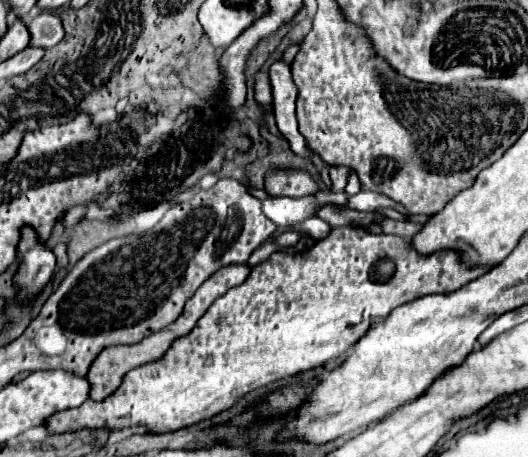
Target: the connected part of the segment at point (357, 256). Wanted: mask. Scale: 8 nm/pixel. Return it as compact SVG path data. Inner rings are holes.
M338 226L326 238L318 240L310 250L298 254L280 250L274 252L268 260L252 268L244 284L220 296L220 300L208 308L208 314L198 320L192 332L176 338L160 360L132 368L112 396L100 402L88 398L80 408L56 412L44 426L50 430L50 434L76 432L84 428L106 428L114 432L132 426L146 426L150 434L168 434L178 428L198 424L224 410L230 410L240 398L258 388L324 366L328 360L338 358L368 332L374 318L388 316L396 306L416 300L424 294L452 292L488 270L490 266L464 266L456 252L434 252L432 256L420 256L408 246L406 238L370 234L358 226ZM384 256L392 256L396 270L386 282L372 280L372 268L378 260L384 260Z

